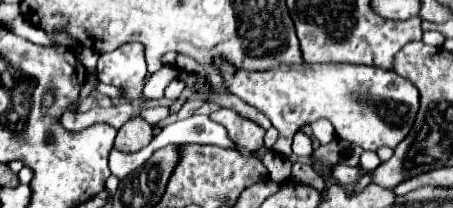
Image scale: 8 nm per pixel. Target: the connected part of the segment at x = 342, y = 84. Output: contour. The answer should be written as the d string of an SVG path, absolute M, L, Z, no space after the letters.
M222 57L214 59L214 65L222 71L226 79L226 89L232 95L238 95L246 103L254 105L258 111L270 117L272 125L278 129L278 141L274 151L280 155L290 155L290 145L294 133L302 125L324 117L328 119L336 135L356 143L366 151L376 151L378 147L396 147L412 129L414 117L418 113L420 95L418 89L408 81L396 75L394 71L370 67L370 65L278 65L262 73L238 69L234 65L220 67Z

